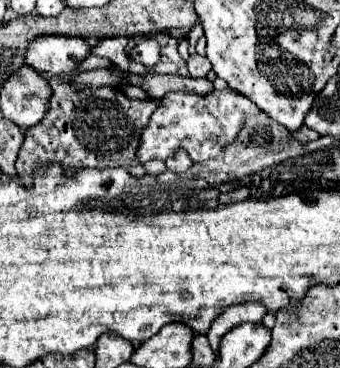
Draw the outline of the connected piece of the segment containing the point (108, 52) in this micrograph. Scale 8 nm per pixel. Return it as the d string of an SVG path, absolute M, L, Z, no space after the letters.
M115 37L101 40L96 46L91 47L91 53L97 56L106 57L123 72L144 75L147 69L141 63L130 61L125 54L128 37Z

